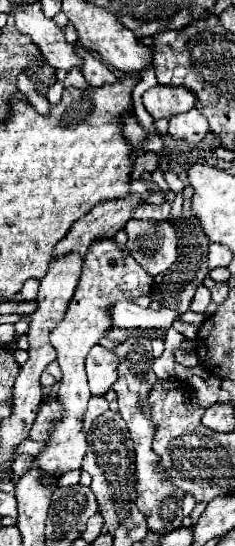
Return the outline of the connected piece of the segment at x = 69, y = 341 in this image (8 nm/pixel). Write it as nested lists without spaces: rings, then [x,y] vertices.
[[[96,239],[84,259],[82,277],[78,281],[78,289],[74,293],[74,299],[70,301],[70,307],[64,315],[64,319],[58,323],[58,327],[50,335],[50,343],[54,345],[58,353],[58,363],[62,369],[62,381],[58,383],[58,403],[64,407],[64,419],[54,423],[48,447],[44,453],[38,455],[38,465],[44,473],[44,483],[52,489],[56,487],[56,477],[50,473],[66,473],[70,469],[80,469],[82,457],[86,453],[86,437],[82,433],[82,419],[84,411],[88,407],[90,389],[86,381],[84,361],[88,351],[100,343],[100,339],[112,329],[110,321],[110,309],[114,303],[126,299],[134,301],[142,295],[150,295],[154,287],[154,277],[150,277],[130,255],[130,251],[124,245],[118,245],[114,239]]]

